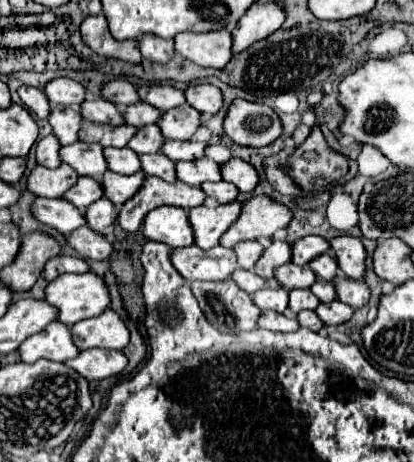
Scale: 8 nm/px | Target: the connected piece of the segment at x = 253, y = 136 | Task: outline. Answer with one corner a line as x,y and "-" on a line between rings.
236,99
224,119
226,135
244,147
266,147
282,135
282,121
264,103

